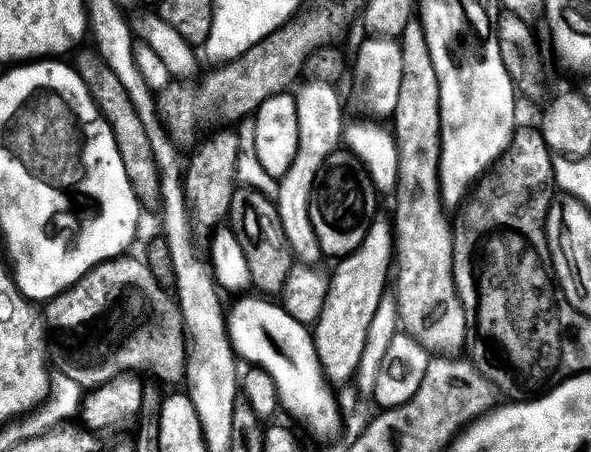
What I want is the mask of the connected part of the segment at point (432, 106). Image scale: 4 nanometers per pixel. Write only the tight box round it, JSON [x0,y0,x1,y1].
[392,22,466,354]

